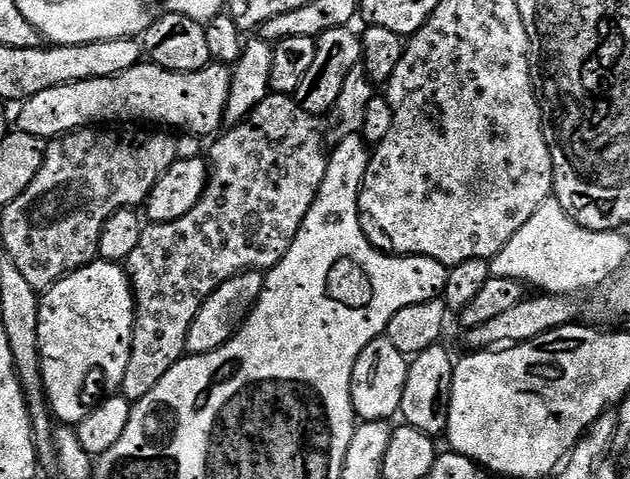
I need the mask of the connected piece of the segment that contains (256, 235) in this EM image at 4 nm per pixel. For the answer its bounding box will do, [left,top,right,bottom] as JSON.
[121,94,329,405]

